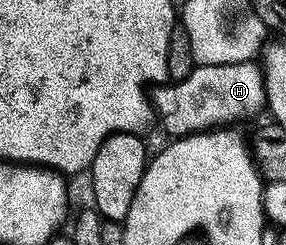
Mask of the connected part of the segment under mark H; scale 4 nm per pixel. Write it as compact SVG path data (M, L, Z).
M239 60L232 65L222 67L195 67L190 75L182 82L172 86L168 84L159 87L152 96L159 123L163 124L165 130L171 135L171 139L185 139L191 135L199 135L203 132L228 128L248 118L256 118L267 109L266 79L263 67L259 63L245 62Z

